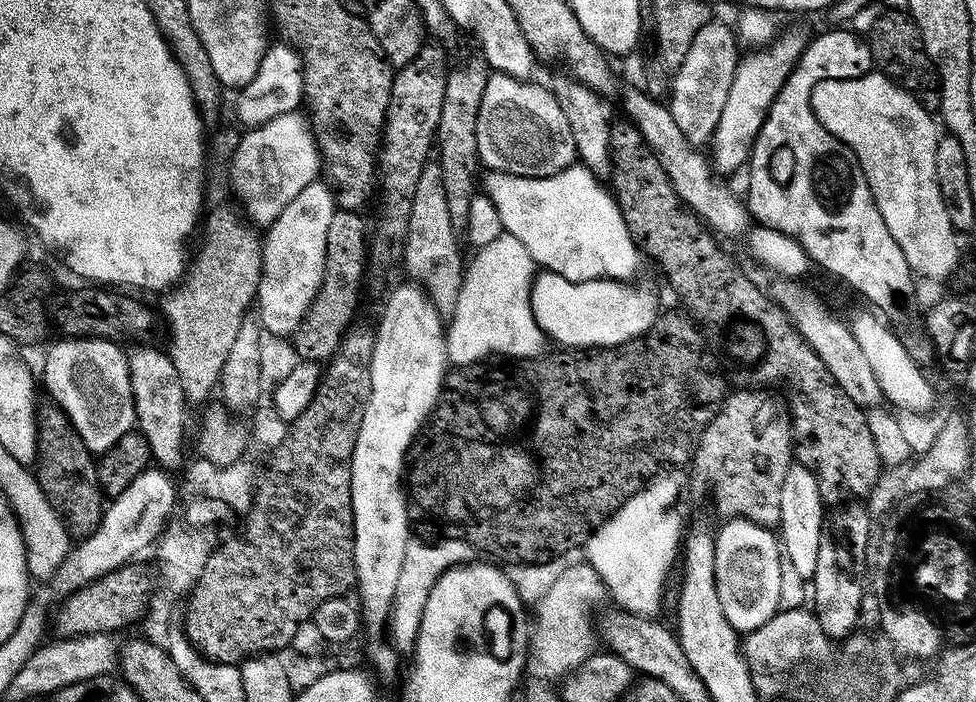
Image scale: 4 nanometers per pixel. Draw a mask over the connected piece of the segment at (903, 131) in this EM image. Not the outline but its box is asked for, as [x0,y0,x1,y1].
[812,70,960,280]

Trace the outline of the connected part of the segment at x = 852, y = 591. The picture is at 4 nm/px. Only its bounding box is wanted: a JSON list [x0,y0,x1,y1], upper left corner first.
[810,503,872,642]

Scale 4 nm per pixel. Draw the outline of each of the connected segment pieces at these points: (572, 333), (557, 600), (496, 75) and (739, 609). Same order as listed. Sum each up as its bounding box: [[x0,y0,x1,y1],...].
[[532,270,658,350],[526,562,606,684],[476,72,577,176],[714,518,781,634]]

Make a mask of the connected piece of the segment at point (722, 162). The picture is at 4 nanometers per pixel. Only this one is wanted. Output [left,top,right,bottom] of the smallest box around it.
[710,31,806,173]

